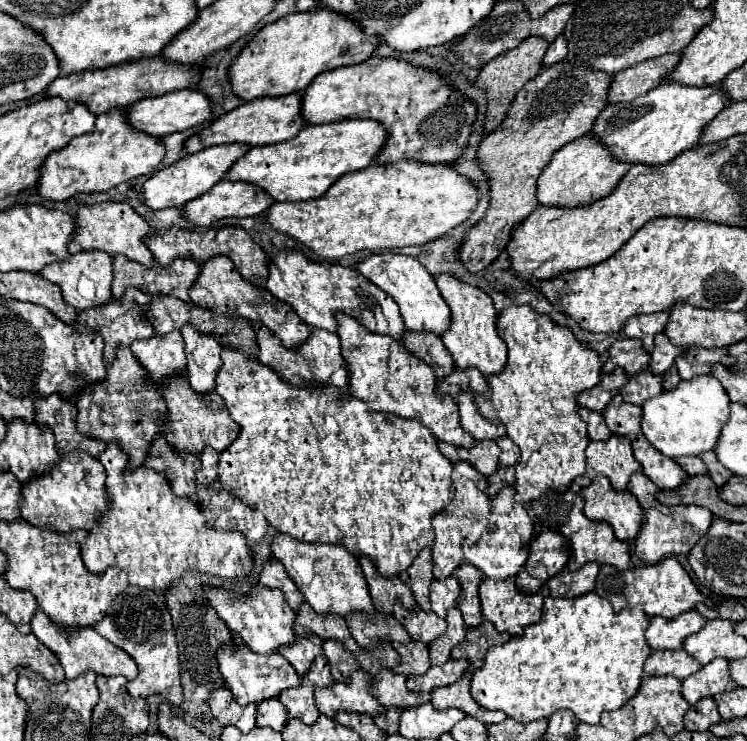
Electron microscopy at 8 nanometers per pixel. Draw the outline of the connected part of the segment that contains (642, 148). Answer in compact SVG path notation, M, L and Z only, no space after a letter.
M660 83L658 87L650 89L646 95L630 101L630 103L616 103L608 105L600 117L596 119L592 127L592 135L600 137L612 151L612 155L618 161L628 163L644 163L644 165L664 165L672 161L676 155L680 155L684 149L692 149L698 139L702 137L704 127L730 103L730 99L724 95L720 87L690 87L680 83Z

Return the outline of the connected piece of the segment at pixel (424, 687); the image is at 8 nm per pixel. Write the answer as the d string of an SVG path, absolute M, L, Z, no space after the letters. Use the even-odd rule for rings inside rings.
M450 659L444 665L432 665L428 669L428 673L424 673L422 677L408 677L406 685L410 691L432 691L436 687L444 687L450 685L454 681L458 681L466 671L468 671L470 663L468 659Z

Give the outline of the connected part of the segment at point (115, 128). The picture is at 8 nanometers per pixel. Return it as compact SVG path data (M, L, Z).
M112 109L96 119L96 131L72 139L64 149L48 155L40 171L38 191L44 199L66 201L76 193L108 191L132 177L154 173L164 159L164 143L148 133L134 131L126 125L124 109Z

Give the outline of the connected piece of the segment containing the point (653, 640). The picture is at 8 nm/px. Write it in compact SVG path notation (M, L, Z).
M694 609L688 613L680 613L680 617L674 617L674 619L652 617L646 629L646 641L654 651L656 649L682 649L684 639L700 631L704 623L706 619Z

